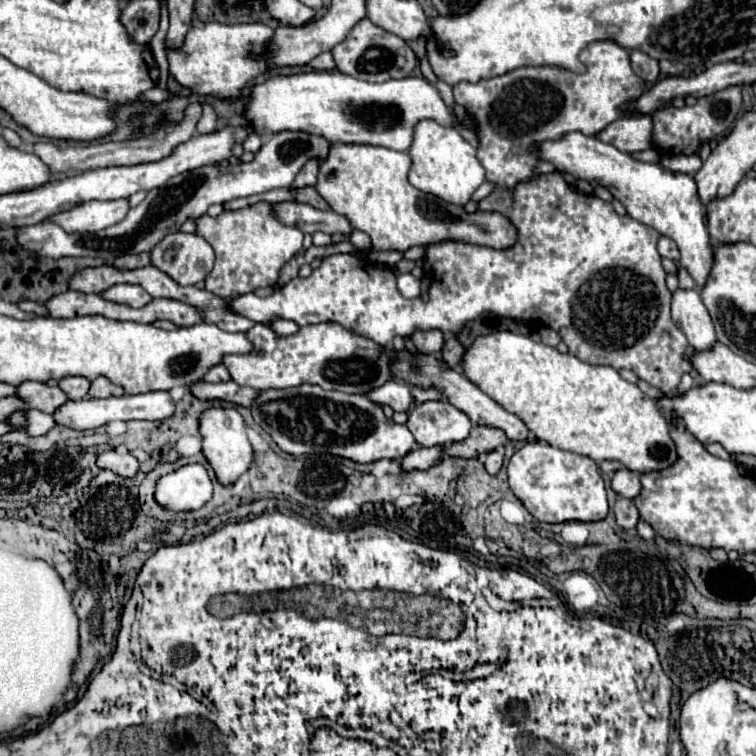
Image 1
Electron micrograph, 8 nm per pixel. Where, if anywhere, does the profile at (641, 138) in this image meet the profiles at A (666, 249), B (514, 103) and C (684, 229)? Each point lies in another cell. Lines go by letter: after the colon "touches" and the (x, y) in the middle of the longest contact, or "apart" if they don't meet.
A: apart
B: touches (608, 124)
C: touches (611, 144)

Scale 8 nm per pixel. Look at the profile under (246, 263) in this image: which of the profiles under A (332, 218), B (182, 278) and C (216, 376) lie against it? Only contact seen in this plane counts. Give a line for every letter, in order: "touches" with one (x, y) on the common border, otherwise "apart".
A: touches (284, 222)
B: touches (211, 248)
C: apart

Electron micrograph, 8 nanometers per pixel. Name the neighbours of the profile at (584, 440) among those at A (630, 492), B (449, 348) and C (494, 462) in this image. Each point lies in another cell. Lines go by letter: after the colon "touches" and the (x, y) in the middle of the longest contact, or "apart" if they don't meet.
A: touches (631, 470)
B: touches (461, 357)
C: apart

